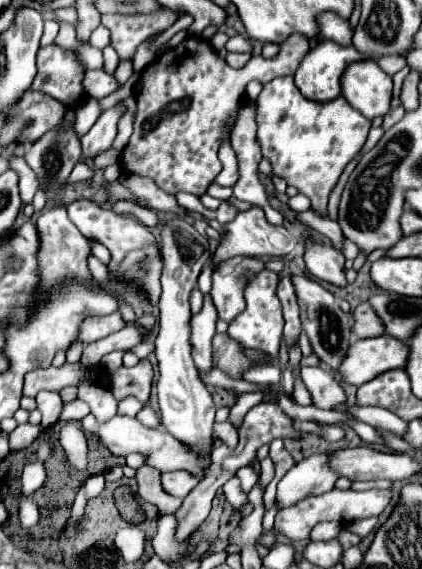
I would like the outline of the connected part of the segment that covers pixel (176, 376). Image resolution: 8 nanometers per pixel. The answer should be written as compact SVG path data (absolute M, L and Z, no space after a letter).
M181 217L163 221L161 225L161 253L163 253L163 293L159 299L159 333L155 339L155 355L159 363L159 409L161 425L181 443L197 453L211 453L213 449L213 421L215 403L205 383L199 379L199 371L191 357L191 307L189 299L197 287L197 277L211 257L209 239L201 235L191 223Z

